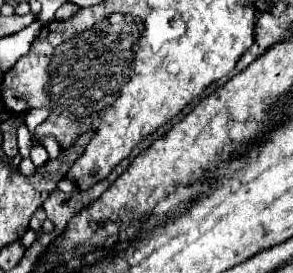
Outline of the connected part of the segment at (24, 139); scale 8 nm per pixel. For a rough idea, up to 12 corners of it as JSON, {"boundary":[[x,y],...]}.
{"boundary":[[18,128],[18,150],[22,158],[30,156],[30,132]]}

